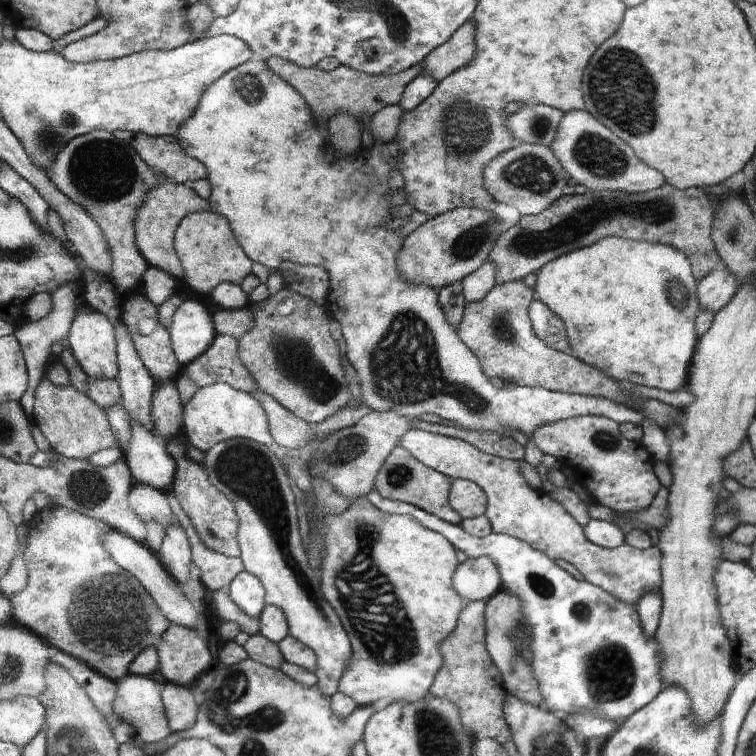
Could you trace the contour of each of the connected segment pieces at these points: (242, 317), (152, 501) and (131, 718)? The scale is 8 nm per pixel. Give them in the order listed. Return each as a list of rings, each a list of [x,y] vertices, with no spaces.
[[[250,307],[243,309],[211,310],[211,317],[218,335],[230,335],[239,339],[255,328],[255,314]]]
[[[138,482],[131,490],[130,504],[144,522],[155,520],[163,528],[174,523],[179,525],[168,502],[167,494],[153,486]]]
[[[129,675],[122,678],[118,684],[119,690],[113,709],[123,721],[128,721],[137,728],[134,740],[154,744],[174,733],[167,720],[166,708],[163,706],[162,688],[156,681],[150,676]]]

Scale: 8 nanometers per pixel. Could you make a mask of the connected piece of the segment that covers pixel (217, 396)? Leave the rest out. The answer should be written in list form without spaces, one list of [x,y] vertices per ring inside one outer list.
[[[226,383],[200,387],[183,407],[182,422],[184,430],[187,430],[190,444],[205,453],[219,442],[238,437],[250,439],[268,447],[273,442],[268,417],[261,407],[261,402],[254,395],[236,390]]]

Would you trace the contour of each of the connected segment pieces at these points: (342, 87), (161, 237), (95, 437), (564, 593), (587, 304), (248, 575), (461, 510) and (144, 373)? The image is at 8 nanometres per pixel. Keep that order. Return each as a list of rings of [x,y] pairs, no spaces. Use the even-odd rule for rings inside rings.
[[[268,57],[266,61],[272,72],[283,77],[288,84],[294,86],[304,96],[322,127],[339,110],[352,113],[362,122],[362,112],[378,113],[382,107],[396,105],[403,98],[403,90],[407,84],[423,70],[423,60],[416,63],[415,66],[407,68],[406,71],[391,75],[369,75],[348,66],[340,66],[338,70],[334,71],[325,71],[318,67],[301,67],[280,57]]]
[[[159,176],[159,182],[148,194],[148,200],[141,209],[136,224],[136,238],[147,263],[168,273],[174,280],[186,280],[183,266],[174,250],[175,230],[180,220],[188,213],[210,210],[211,201],[200,196],[200,192],[193,191],[190,183],[174,183],[164,176]]]
[[[46,376],[37,384],[35,420],[51,441],[54,450],[66,457],[86,460],[99,451],[115,447],[117,444],[104,408],[72,382],[59,385]]]
[[[375,488],[365,497],[382,512],[413,516],[420,524],[447,537],[457,549],[465,552],[468,559],[489,556],[497,562],[501,572],[502,589],[510,590],[521,600],[523,617],[529,622],[529,631],[533,636],[532,668],[542,695],[542,706],[546,709],[560,711],[566,716],[573,713],[591,713],[596,717],[617,721],[620,725],[659,695],[664,687],[661,669],[665,664],[665,656],[659,642],[645,633],[644,624],[634,605],[620,600],[586,579],[579,581],[572,578],[551,557],[516,537],[502,533],[491,533],[487,537],[472,536],[460,525],[450,524],[424,509],[384,498]]]
[[[609,236],[600,239],[598,244],[592,244],[588,248],[581,248],[569,252],[567,255],[559,256],[551,260],[536,275],[535,297],[542,301],[556,316],[559,316],[564,323],[567,339],[574,356],[581,361],[607,373],[614,381],[624,382],[632,385],[644,385],[665,391],[676,392],[684,388],[689,379],[689,368],[695,356],[695,348],[698,346],[696,334],[696,317],[698,314],[698,301],[696,298],[696,282],[694,282],[694,270],[691,268],[689,257],[680,249],[672,245],[653,243],[652,241],[625,239],[624,237]]]
[[[244,569],[230,583],[228,597],[249,617],[256,618],[265,607],[265,588],[255,574]]]
[[[458,478],[451,488],[451,504],[462,519],[478,518],[487,512],[488,496],[480,485]]]
[[[121,312],[113,321],[119,363],[119,372],[115,377],[122,389],[121,398],[124,401],[124,408],[130,419],[134,417],[148,427],[153,434],[151,394],[156,382],[137,353]]]

